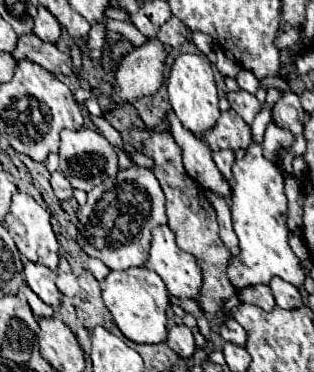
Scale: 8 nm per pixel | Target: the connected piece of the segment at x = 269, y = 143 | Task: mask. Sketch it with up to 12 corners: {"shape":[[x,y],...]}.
{"shape":[[274,123],[266,127],[262,153],[274,159],[276,149],[290,149],[294,135],[278,129]]}

